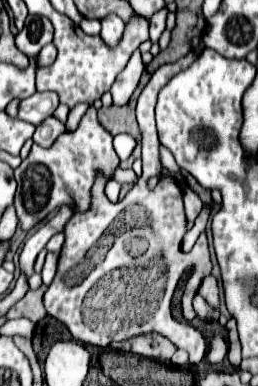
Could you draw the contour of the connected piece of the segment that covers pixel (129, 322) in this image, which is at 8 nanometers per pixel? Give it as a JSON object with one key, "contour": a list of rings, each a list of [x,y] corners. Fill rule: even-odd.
{"contour":[[[188,53],[186,57],[182,57],[176,63],[166,63],[162,67],[158,67],[138,97],[136,119],[142,136],[142,174],[134,183],[134,187],[126,193],[126,197],[122,201],[108,203],[104,191],[102,191],[102,181],[98,181],[92,191],[90,211],[76,213],[66,223],[66,243],[60,253],[58,273],[44,295],[44,307],[46,307],[48,315],[56,317],[60,323],[64,323],[68,327],[68,331],[72,333],[72,337],[76,341],[90,343],[96,347],[108,347],[112,341],[124,341],[124,339],[130,339],[130,337],[136,337],[142,333],[156,331],[156,333],[168,337],[180,349],[186,349],[190,355],[190,359],[188,359],[190,365],[200,363],[208,353],[208,341],[204,339],[204,335],[198,329],[194,329],[190,323],[176,321],[170,313],[170,301],[174,297],[174,291],[176,291],[180,277],[186,271],[190,271],[194,265],[202,265],[202,261],[206,263],[206,259],[210,259],[210,251],[208,251],[206,233],[202,233],[198,237],[198,243],[194,245],[194,249],[190,253],[182,251],[182,239],[186,233],[184,193],[182,193],[182,187],[176,183],[176,179],[164,173],[164,165],[160,161],[160,141],[158,141],[155,121],[155,107],[160,89],[176,73],[190,67],[196,59],[198,59],[196,53]],[[148,177],[160,179],[154,191],[148,191],[148,187],[146,187]]]}

